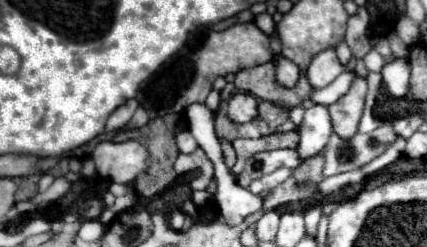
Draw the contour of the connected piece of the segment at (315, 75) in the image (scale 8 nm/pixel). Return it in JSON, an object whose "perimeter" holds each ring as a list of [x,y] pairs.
{"perimeter":[[[325,49],[313,57],[307,69],[307,81],[309,85],[313,85],[313,89],[327,87],[341,71],[343,71],[343,65],[339,63],[335,49]]]}

